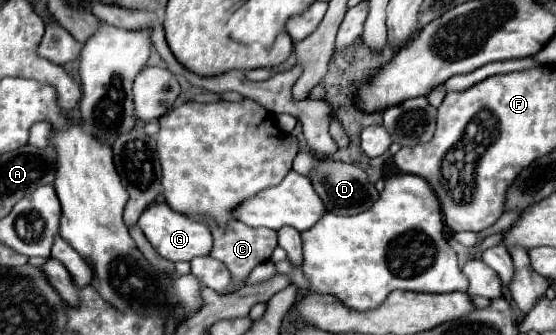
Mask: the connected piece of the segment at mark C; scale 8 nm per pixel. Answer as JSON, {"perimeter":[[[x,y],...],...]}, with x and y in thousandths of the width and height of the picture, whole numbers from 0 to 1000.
{"perimeter":[[[415,666],[415,678],[408,684],[394,684],[394,678],[379,678],[379,696],[383,696],[383,743],[379,743],[379,767],[383,773],[394,773],[405,785],[405,797],[415,809],[415,827],[423,833],[426,857],[430,845],[437,845],[448,815],[466,791],[466,785],[477,785],[484,779],[491,743],[498,737],[498,690],[491,684],[480,684],[480,678],[444,678],[441,666]]]}

